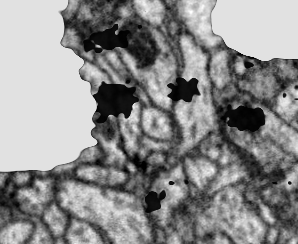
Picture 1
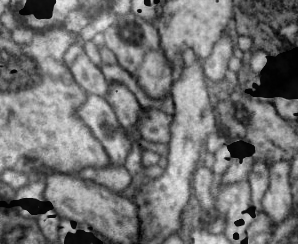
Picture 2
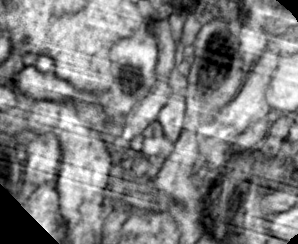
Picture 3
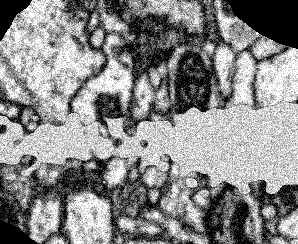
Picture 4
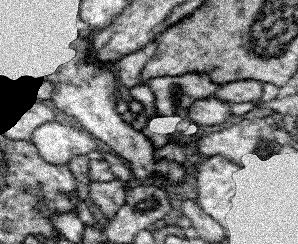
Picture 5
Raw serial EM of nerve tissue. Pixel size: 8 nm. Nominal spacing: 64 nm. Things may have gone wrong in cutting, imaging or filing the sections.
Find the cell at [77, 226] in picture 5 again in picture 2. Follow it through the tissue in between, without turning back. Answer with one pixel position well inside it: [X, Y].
[277, 202]

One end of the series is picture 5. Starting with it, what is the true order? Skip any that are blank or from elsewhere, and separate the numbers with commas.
5, 2, 1, 3, 4

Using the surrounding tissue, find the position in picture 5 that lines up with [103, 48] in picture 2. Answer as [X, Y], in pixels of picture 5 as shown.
[256, 116]

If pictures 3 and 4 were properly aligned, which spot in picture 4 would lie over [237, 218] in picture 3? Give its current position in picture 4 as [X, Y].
[246, 227]

